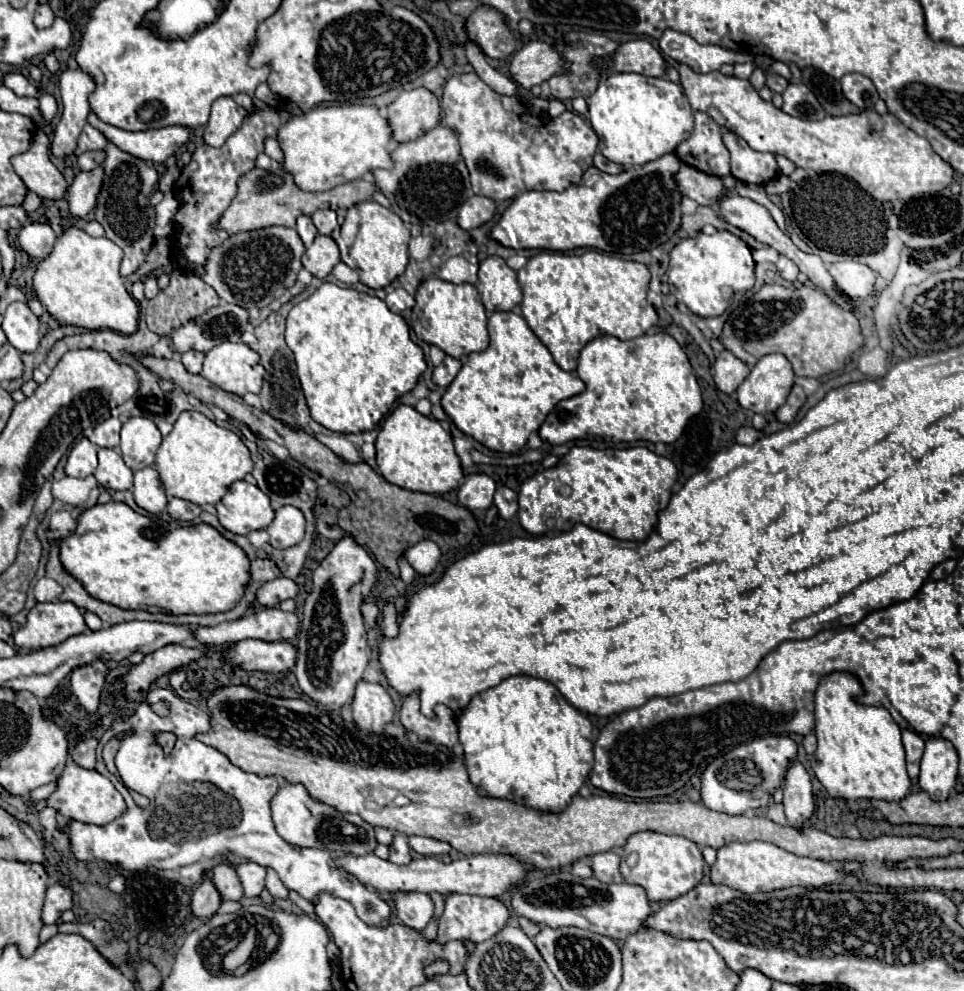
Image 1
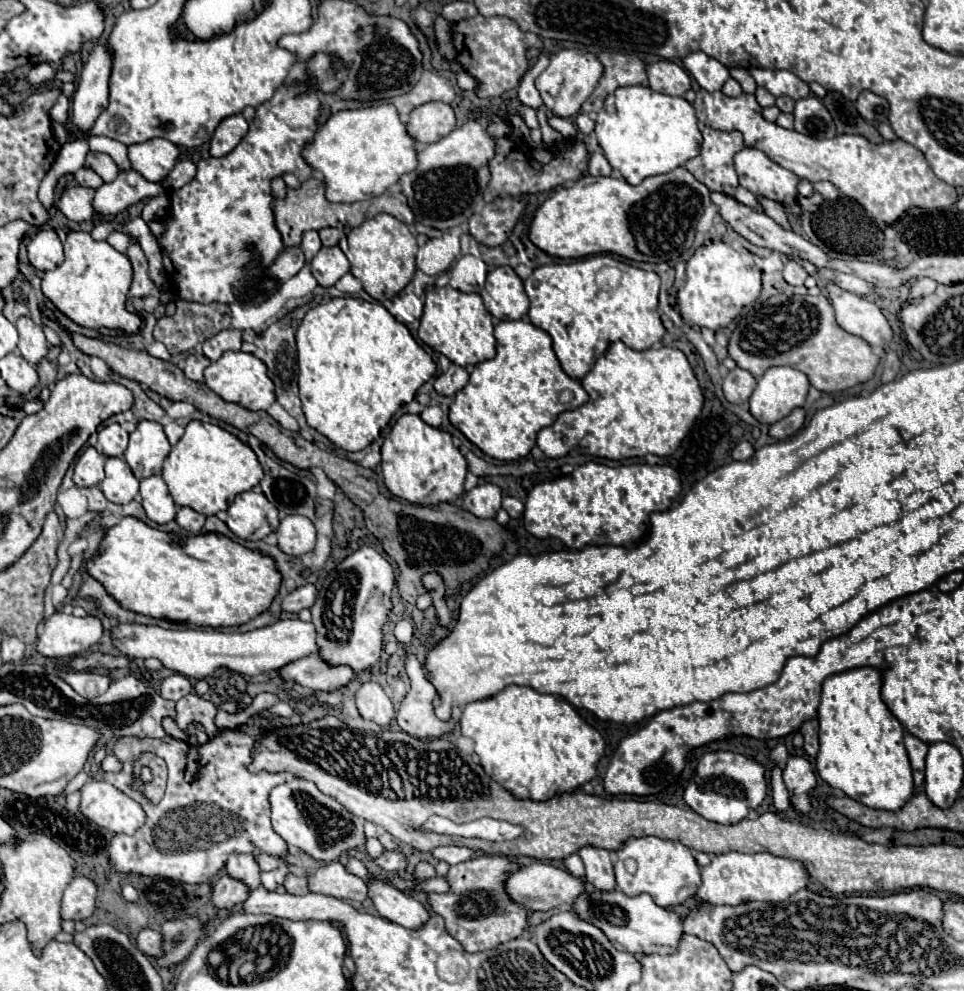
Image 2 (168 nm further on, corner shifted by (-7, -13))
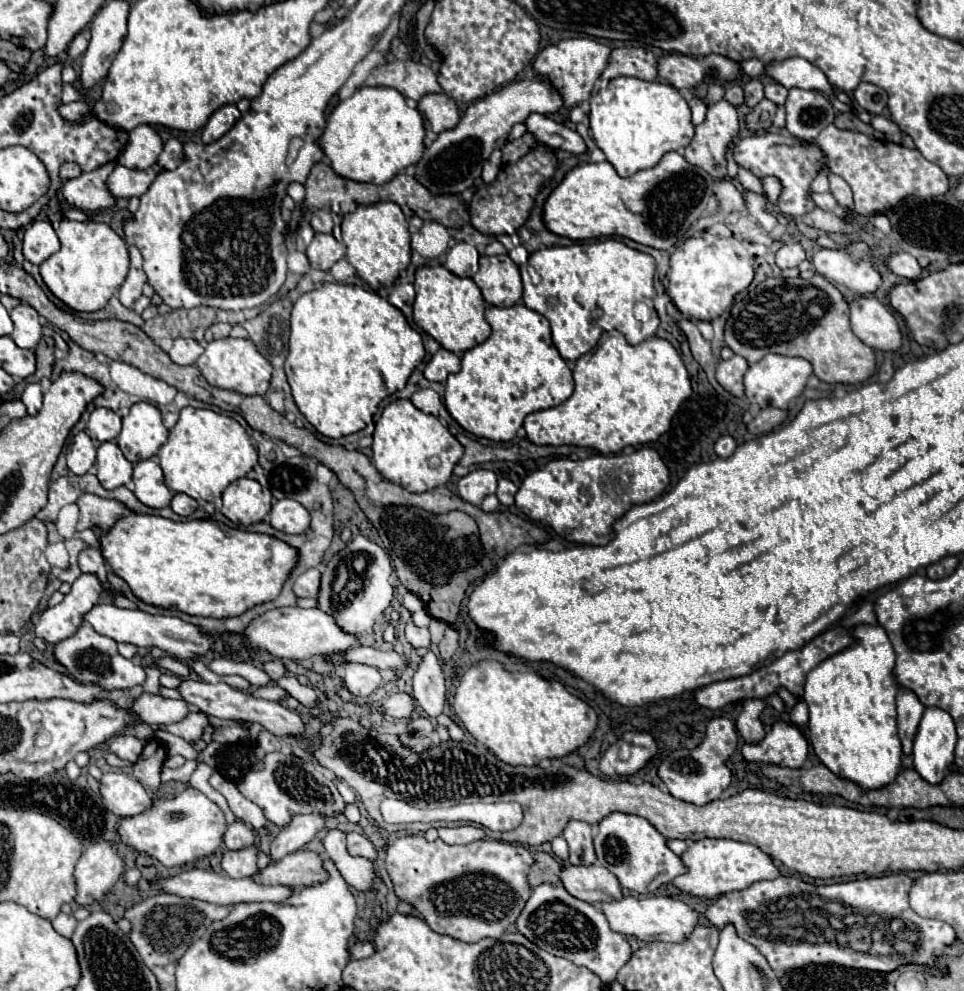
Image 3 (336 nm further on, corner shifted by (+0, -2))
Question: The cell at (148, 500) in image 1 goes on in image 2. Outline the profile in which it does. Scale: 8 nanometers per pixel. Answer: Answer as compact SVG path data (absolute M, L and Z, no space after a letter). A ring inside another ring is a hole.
M161 476L141 480L141 504L147 516L157 524L167 524L177 514L177 506Z

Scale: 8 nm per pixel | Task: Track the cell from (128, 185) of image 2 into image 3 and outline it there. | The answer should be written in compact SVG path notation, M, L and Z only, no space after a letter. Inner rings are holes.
M116 165L106 181L106 187L116 199L140 197L148 191L148 187L156 179L156 175L158 175L156 167L146 169L146 171L134 171L134 169L128 169L124 165Z

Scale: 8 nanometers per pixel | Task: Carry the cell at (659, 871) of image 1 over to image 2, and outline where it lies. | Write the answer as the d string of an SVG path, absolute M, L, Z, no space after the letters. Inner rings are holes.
M657 836L629 838L619 850L613 852L613 868L617 888L627 896L649 894L657 906L669 908L693 898L701 882L701 868L697 866L693 852L675 840L661 840Z

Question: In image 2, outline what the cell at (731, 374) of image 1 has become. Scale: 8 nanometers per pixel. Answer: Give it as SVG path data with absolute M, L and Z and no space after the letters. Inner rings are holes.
M743 368L731 370L723 380L723 394L731 404L747 402L753 388L755 388L755 378Z

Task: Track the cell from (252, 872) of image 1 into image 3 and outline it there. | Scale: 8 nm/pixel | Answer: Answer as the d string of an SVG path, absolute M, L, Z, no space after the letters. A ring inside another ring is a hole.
M296 815L296 819L284 827L270 845L270 859L272 863L278 863L286 855L298 851L302 845L306 845L316 831L324 829L324 817L322 815Z

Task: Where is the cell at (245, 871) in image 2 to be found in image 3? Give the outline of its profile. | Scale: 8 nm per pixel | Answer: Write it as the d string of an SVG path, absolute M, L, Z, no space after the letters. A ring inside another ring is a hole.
M232 823L224 833L224 843L228 849L248 849L254 843L254 833L246 823Z

